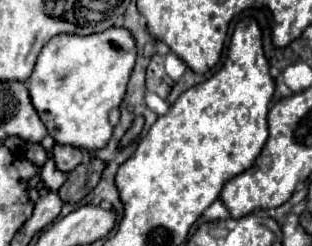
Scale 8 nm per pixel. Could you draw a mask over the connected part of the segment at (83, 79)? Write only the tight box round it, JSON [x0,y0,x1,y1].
[29,28,135,152]

